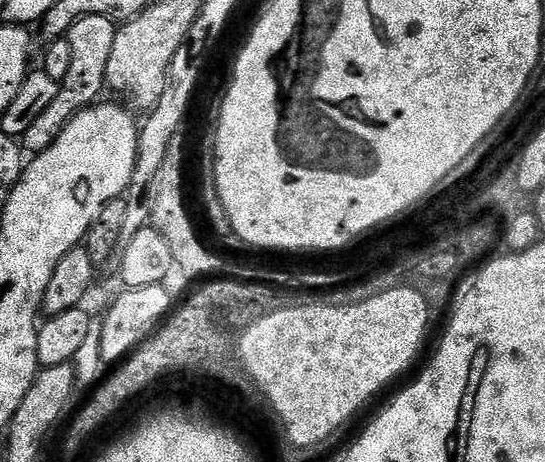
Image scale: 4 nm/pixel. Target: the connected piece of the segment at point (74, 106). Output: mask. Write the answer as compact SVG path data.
M82 16L68 30L66 37L70 40L71 63L70 69L67 70L66 76L60 84L58 96L54 96L54 101L47 106L46 112L26 128L22 139L22 146L29 155L35 156L41 154L78 116L83 110L90 106L97 105L100 93L106 90L106 64L110 64L110 51L114 48L114 36L118 29L117 23L110 21L106 16Z

